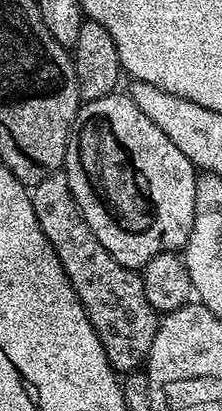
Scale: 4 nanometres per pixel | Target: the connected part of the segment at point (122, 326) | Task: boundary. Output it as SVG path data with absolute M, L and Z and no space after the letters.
M66 173L49 175L33 187L30 195L37 224L41 224L41 232L45 232L53 252L57 252L57 260L61 260L65 268L73 292L77 292L79 303L85 308L105 347L109 364L123 376L138 371L147 361L155 330L161 321L160 315L146 299L142 273L117 264L117 260L105 252L101 240L93 236L93 228L85 224L85 216L81 216L73 200Z

